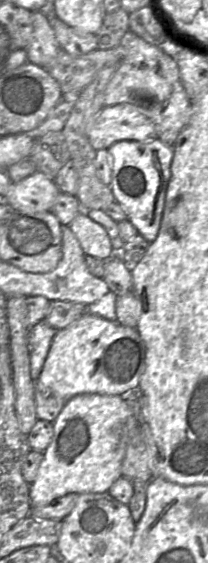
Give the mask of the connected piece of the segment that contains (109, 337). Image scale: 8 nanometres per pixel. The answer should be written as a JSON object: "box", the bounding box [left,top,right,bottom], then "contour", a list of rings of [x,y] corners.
{"box":[35,311,145,401],"contour":[[[86,311],[67,327],[57,330],[35,381],[35,391],[65,401],[84,393],[127,396],[138,391],[145,356],[145,343],[136,328]]]}

